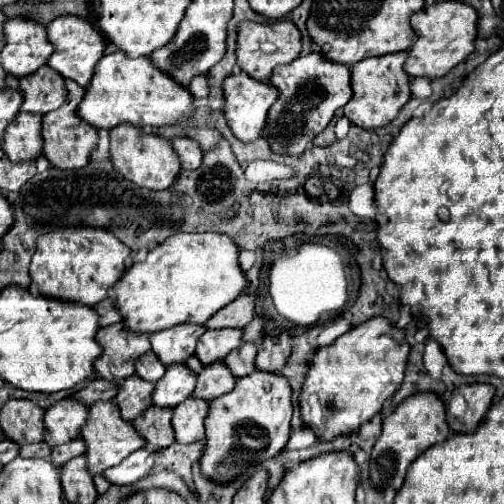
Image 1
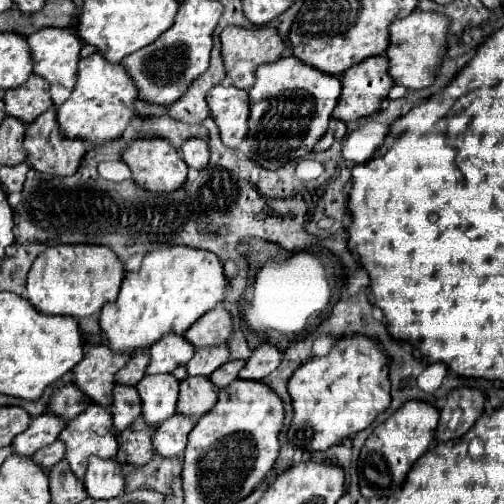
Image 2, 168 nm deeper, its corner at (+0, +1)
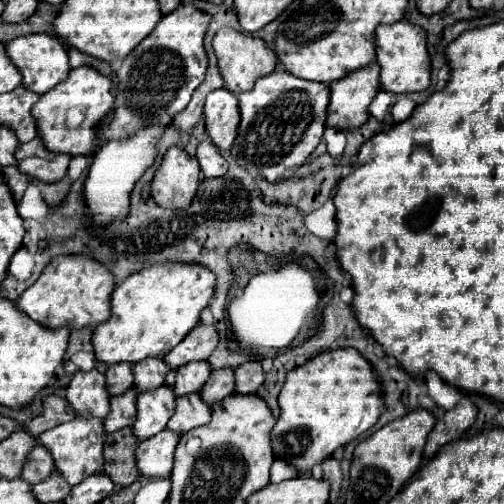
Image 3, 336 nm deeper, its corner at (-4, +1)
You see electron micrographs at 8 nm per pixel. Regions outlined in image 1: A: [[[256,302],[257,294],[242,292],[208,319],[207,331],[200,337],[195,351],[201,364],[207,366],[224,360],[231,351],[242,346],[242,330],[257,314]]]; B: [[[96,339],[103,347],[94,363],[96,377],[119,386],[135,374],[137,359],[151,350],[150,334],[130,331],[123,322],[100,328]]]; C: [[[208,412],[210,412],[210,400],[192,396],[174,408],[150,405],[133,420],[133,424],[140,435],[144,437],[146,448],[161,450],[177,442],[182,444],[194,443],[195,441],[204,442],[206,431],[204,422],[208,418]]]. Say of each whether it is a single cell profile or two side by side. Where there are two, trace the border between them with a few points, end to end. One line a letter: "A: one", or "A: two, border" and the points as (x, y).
A: two, border (242, 329), (226, 326), (222, 328), (209, 328), (207, 330)
B: one
C: two, border (173, 408), (171, 426), (176, 442)

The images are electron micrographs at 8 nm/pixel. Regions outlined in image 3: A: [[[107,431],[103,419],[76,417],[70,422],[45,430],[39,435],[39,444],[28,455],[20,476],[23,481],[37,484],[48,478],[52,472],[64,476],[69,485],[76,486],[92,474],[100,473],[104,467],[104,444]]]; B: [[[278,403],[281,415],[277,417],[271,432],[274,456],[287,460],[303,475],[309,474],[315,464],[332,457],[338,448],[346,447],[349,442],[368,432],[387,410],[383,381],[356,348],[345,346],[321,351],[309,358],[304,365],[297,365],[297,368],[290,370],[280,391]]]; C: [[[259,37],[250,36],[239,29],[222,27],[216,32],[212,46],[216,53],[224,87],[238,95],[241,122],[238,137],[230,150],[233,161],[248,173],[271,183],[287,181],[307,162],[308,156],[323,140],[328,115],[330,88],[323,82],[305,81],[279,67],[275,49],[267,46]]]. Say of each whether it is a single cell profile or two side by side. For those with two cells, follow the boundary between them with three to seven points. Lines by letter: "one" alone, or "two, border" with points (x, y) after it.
A: two, border (39, 444), (51, 454), (55, 470)
B: one
C: two, border (279, 67), (261, 75), (249, 90), (242, 91), (238, 95)

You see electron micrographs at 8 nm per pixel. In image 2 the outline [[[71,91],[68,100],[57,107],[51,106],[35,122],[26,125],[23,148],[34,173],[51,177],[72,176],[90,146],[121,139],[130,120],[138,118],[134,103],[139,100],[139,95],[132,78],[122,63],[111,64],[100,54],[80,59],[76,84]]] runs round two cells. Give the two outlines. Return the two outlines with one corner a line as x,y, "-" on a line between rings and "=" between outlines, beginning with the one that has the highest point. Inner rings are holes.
100,54
80,59
76,84
71,91
68,100
55,107
58,132
66,140
85,141
89,146
104,145
121,139
130,120
138,118
134,103
139,100
139,95
132,78
122,63
111,64
=
55,106
36,118
36,121
31,125
26,125
24,134
23,148
27,154
27,163
34,173
41,173
47,176
72,176
82,163
82,158
86,154
89,145
85,141
71,141
61,137
58,132
56,123

